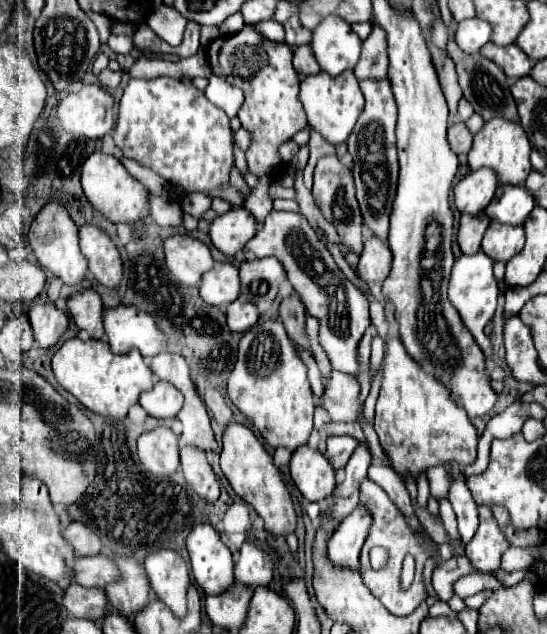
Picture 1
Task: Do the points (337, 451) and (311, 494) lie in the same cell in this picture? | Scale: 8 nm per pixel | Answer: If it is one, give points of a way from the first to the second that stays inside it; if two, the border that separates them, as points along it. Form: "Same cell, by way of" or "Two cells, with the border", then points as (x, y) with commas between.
Two cells, with the border (326, 455), (327, 459), (330, 461), (330, 464), (334, 467), (334, 470), (337, 473)

